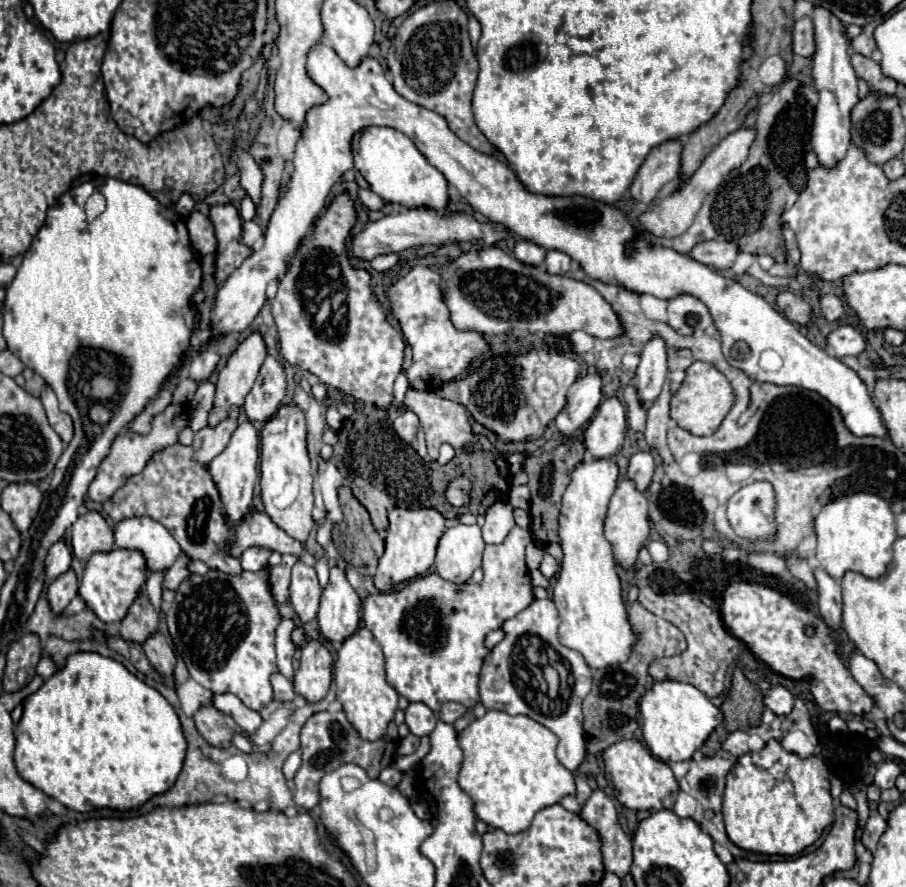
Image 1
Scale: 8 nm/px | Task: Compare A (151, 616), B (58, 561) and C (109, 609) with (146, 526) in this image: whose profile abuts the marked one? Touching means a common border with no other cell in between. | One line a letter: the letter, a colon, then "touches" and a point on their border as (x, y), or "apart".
A: apart
B: apart
C: touches (140, 552)

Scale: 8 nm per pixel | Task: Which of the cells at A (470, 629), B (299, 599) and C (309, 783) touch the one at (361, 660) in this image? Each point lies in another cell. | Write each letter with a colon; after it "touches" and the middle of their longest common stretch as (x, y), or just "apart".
A: touches (383, 657)
B: apart
C: touches (357, 730)

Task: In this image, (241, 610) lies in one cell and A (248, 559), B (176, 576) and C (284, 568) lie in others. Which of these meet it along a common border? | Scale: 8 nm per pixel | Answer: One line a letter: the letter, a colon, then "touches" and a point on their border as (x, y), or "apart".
A: touches (254, 571)
B: touches (182, 581)
C: touches (271, 594)

